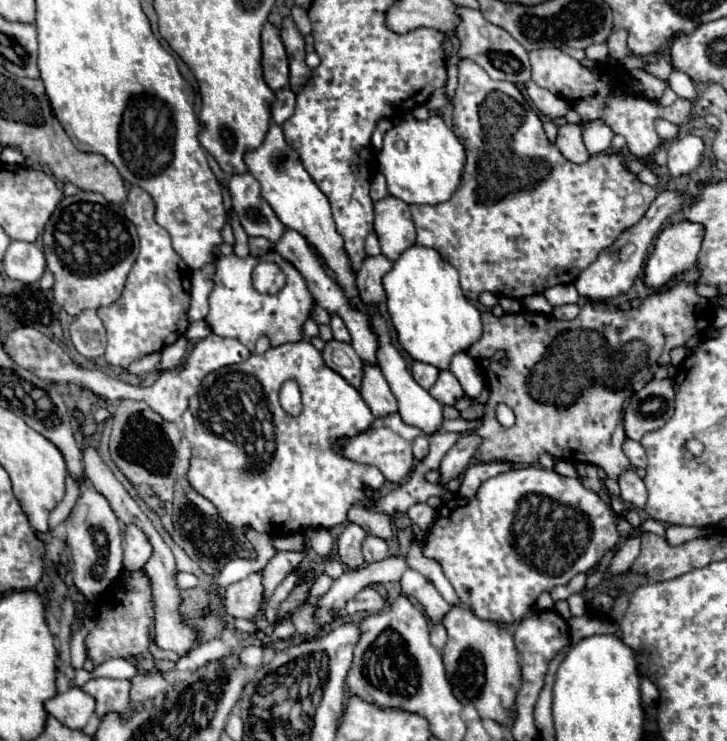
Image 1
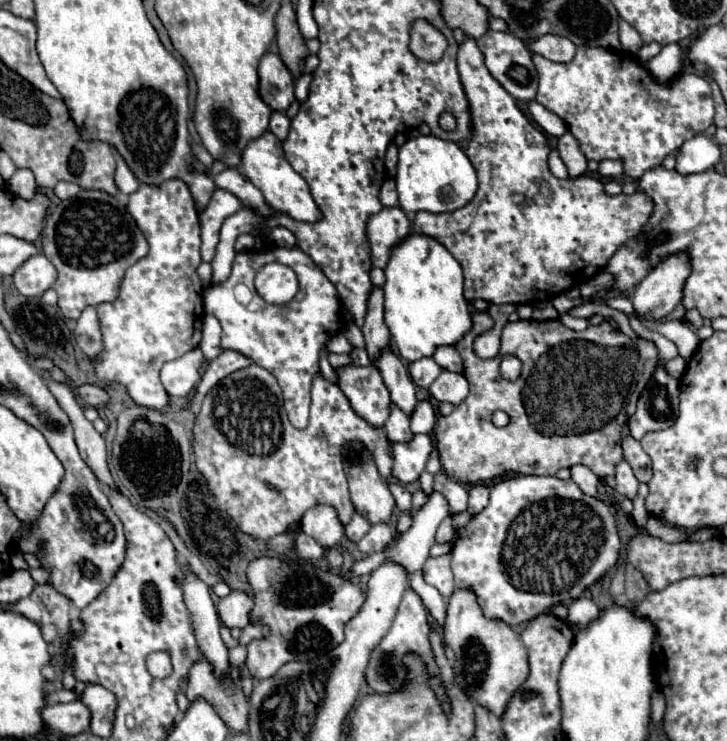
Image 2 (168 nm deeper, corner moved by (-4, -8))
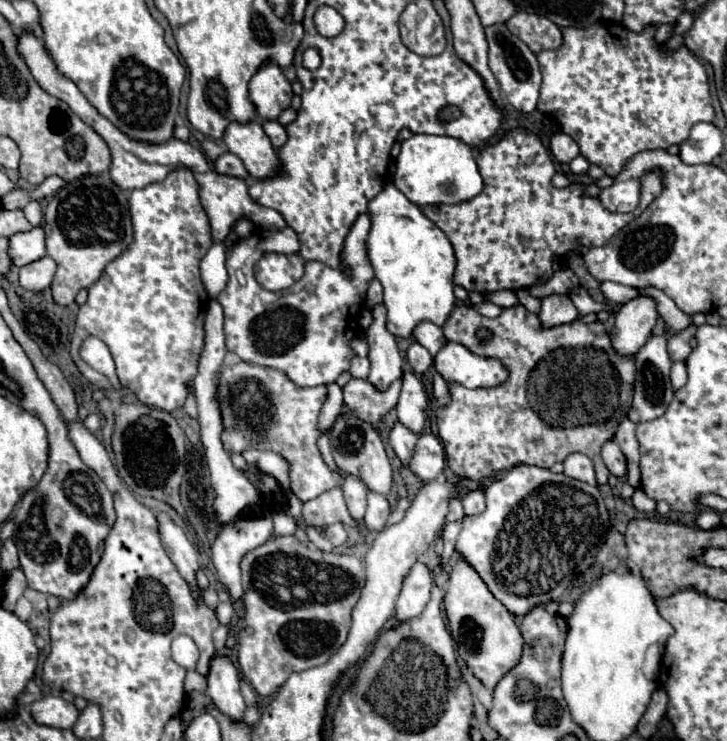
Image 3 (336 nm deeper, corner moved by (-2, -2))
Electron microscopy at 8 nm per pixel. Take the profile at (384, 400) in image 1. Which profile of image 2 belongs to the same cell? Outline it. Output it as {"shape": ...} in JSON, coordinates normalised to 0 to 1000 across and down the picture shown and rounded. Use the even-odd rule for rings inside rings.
{"shape":[[[539,547],[539,557],[528,574],[528,582],[539,598],[545,598],[545,595],[558,598],[558,595],[567,595],[567,590],[569,590],[564,582],[564,565],[556,563],[556,557],[550,557],[550,552],[545,552],[545,547]]]}

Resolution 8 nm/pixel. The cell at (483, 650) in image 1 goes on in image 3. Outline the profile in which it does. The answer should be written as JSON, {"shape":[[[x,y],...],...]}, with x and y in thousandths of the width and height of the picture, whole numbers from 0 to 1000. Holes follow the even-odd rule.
{"shape":[[[633,754],[619,771],[611,819],[619,841],[619,854],[630,870],[633,889],[638,889],[652,914],[677,933],[682,922],[713,897],[713,889],[718,884],[721,862],[713,843],[707,841],[707,830],[702,830],[696,819],[685,808],[680,808],[669,787],[638,754]]]}

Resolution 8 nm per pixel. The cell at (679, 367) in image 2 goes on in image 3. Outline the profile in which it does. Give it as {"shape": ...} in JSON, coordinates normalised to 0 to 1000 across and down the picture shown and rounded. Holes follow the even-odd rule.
{"shape":[[[941,444],[938,449],[927,452],[922,460],[919,460],[919,476],[922,476],[922,484],[924,487],[941,487],[952,470],[949,467],[949,459],[955,455],[955,449],[949,444]]]}

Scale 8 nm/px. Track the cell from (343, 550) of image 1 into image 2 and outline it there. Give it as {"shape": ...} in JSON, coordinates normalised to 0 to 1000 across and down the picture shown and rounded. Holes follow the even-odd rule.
{"shape":[[[487,690],[481,706],[476,709],[476,725],[490,733],[490,730],[495,730],[495,725],[501,725],[501,719],[506,719],[506,714],[509,714],[506,700],[498,692]]]}

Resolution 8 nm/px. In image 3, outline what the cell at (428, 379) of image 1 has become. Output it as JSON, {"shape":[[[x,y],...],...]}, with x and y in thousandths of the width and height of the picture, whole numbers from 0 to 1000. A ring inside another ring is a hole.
{"shape":[[[572,460],[561,468],[558,484],[561,484],[567,501],[569,503],[578,503],[578,506],[586,503],[591,498],[591,493],[594,493],[594,479],[578,463],[572,463]]]}

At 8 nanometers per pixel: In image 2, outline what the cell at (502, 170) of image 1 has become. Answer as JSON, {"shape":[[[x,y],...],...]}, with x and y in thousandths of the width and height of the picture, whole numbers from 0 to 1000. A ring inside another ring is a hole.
{"shape":[[[641,47],[630,63],[630,96],[646,136],[652,166],[652,182],[644,190],[641,209],[657,233],[660,252],[652,269],[635,282],[619,287],[575,285],[569,296],[569,312],[600,320],[600,325],[605,325],[627,347],[638,366],[638,401],[644,406],[666,404],[671,409],[737,412],[743,406],[759,406],[768,395],[809,382],[814,371],[823,371],[828,366],[847,333],[880,314],[880,309],[897,290],[897,271],[891,271],[886,260],[856,260],[847,266],[836,266],[831,260],[828,244],[809,236],[798,236],[795,242],[762,239],[754,228],[757,198],[751,196],[748,179],[729,169],[729,163],[713,147],[710,136],[674,101],[666,88],[666,74],[652,50]],[[735,244],[748,244],[757,252],[757,274],[740,277],[735,269],[726,269],[726,250],[732,250]]]}

